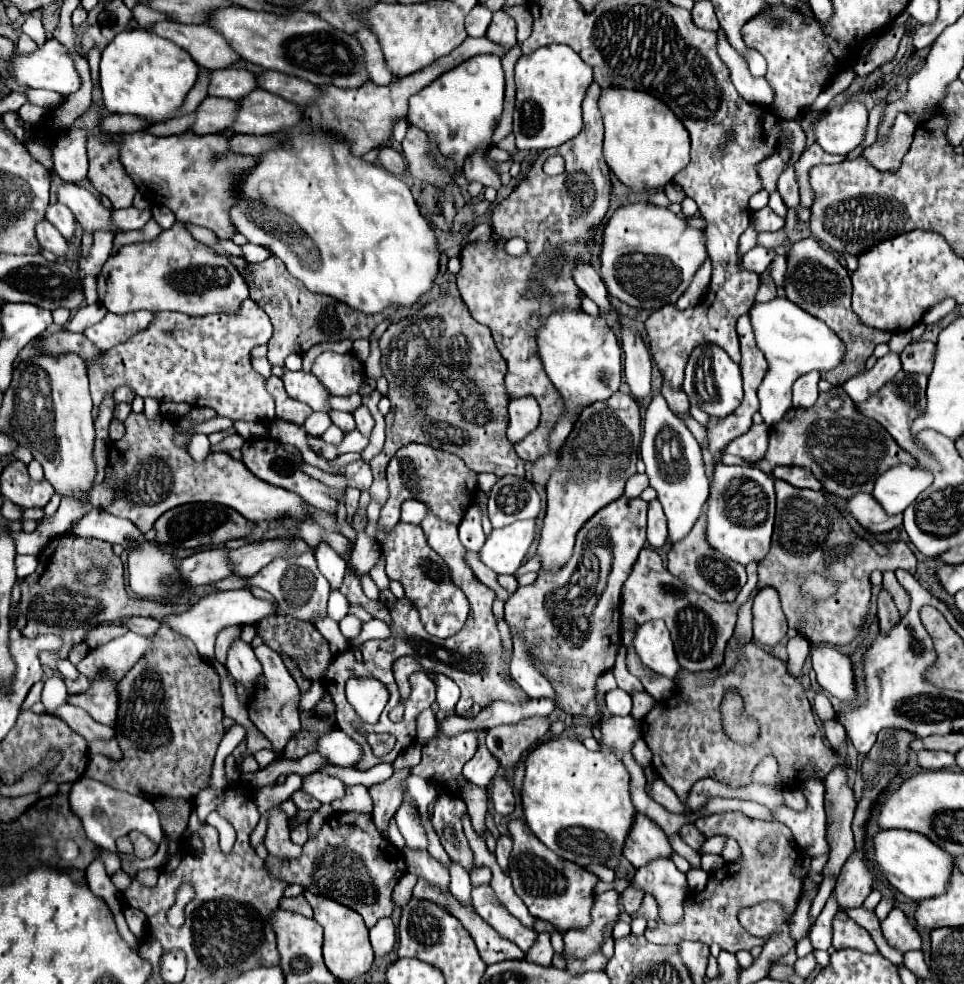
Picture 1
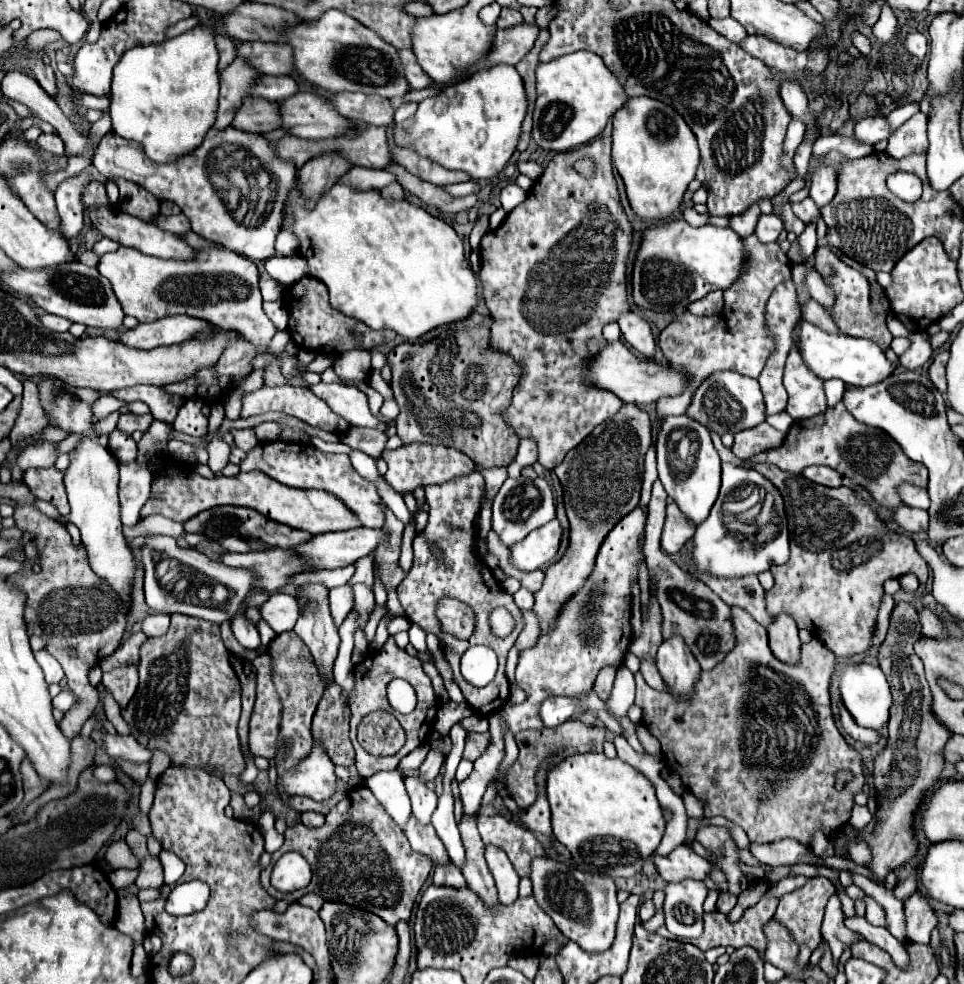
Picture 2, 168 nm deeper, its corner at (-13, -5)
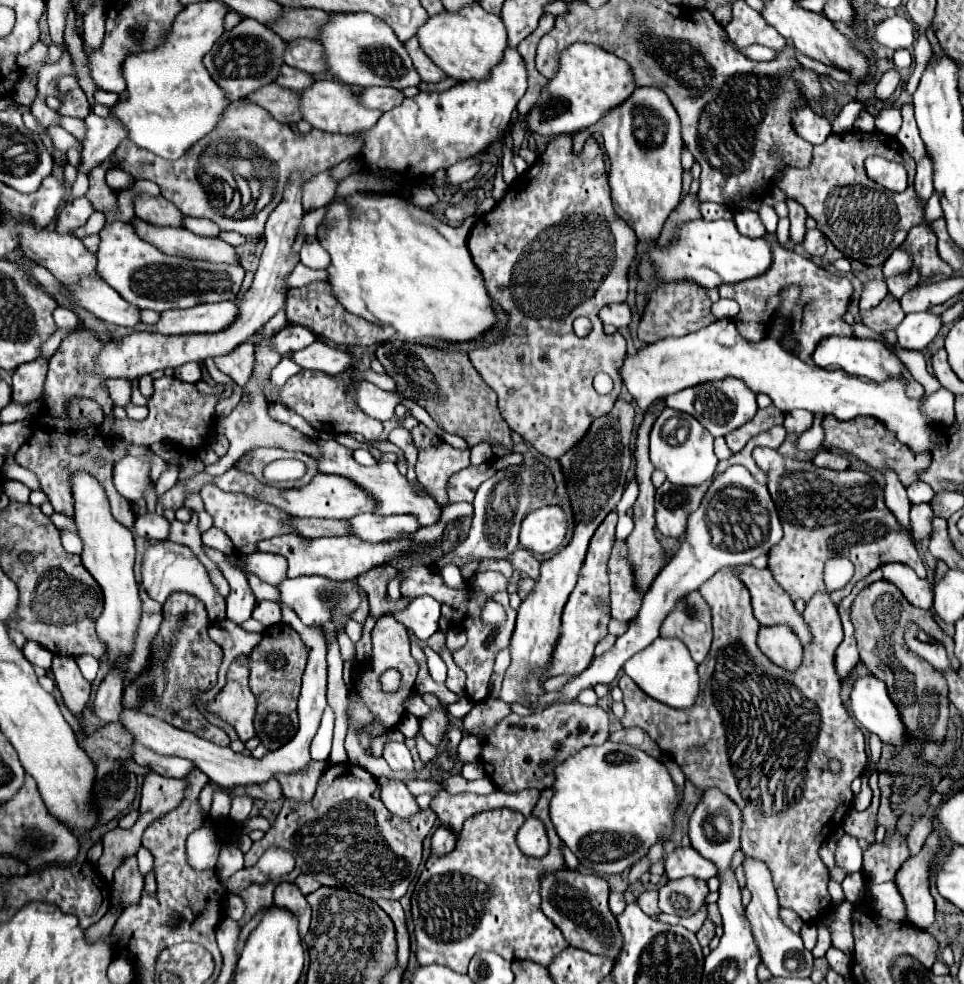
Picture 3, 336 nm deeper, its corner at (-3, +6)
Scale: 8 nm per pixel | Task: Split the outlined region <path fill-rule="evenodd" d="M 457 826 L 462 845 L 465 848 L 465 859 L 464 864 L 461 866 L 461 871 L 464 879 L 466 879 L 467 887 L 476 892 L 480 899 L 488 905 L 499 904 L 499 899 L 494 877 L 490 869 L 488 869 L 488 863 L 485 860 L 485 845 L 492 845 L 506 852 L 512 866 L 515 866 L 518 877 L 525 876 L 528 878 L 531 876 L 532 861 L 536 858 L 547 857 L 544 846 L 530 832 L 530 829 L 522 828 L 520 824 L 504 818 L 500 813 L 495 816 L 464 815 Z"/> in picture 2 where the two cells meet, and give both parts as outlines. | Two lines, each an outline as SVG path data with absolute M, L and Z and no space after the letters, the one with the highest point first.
M500 813L495 816L480 815L477 819L477 827L485 845L495 846L506 852L512 866L515 866L518 877L531 876L532 861L536 858L547 857L544 846L530 832L530 829L522 828L520 824L504 818Z
M464 815L457 824L462 845L465 848L465 859L461 871L466 879L467 887L476 892L484 903L496 905L499 904L498 892L495 888L494 877L485 860L485 843L477 827L478 817L478 815Z

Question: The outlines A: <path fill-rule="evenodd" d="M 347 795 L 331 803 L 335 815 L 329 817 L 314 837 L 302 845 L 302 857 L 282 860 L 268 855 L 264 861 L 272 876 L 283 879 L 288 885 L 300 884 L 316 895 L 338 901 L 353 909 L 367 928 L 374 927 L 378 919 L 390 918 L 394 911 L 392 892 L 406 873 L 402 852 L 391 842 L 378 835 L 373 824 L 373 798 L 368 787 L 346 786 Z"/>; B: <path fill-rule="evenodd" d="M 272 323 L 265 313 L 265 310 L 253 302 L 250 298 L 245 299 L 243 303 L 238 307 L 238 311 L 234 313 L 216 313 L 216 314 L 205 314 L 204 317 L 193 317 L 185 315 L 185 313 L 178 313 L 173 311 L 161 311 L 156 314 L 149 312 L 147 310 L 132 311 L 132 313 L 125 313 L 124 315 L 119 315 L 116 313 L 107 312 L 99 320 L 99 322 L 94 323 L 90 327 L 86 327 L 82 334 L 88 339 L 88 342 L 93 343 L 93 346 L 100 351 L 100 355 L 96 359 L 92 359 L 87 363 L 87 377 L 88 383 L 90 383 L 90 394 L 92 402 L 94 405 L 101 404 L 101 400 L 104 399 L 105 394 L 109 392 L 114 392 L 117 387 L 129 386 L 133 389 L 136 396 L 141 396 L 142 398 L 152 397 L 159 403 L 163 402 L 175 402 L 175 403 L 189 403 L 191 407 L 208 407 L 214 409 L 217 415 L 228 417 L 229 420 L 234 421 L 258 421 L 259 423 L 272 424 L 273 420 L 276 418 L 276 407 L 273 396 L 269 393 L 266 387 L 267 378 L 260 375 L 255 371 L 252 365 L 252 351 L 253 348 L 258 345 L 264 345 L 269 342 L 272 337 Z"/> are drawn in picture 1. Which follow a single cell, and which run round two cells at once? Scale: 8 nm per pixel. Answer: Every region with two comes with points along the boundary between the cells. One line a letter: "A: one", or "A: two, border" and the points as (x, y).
A: two, border (336, 813), (356, 811), (371, 816)
B: two, border (154, 314), (153, 318), (144, 328), (138, 330), (123, 342), (100, 352)

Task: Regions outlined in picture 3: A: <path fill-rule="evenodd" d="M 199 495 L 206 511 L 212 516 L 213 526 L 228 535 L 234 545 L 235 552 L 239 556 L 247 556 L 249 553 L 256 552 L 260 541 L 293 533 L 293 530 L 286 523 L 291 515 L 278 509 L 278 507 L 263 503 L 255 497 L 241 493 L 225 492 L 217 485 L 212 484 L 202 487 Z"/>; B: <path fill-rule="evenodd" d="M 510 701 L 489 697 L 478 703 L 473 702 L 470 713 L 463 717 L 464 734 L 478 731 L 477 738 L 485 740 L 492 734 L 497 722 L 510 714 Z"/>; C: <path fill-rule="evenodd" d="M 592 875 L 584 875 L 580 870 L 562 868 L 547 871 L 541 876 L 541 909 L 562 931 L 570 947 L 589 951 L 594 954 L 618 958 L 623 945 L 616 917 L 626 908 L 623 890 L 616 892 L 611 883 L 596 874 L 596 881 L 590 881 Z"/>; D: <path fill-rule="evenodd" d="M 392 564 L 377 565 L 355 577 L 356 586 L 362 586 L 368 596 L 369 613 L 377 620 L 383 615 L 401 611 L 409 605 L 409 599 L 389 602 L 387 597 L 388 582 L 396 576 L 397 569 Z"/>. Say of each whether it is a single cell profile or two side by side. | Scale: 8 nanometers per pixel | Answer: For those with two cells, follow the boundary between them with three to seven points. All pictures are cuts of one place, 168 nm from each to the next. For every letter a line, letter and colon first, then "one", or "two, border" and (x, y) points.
A: one
B: one
C: two, border (611, 887), (607, 894), (607, 906), (616, 916)
D: one

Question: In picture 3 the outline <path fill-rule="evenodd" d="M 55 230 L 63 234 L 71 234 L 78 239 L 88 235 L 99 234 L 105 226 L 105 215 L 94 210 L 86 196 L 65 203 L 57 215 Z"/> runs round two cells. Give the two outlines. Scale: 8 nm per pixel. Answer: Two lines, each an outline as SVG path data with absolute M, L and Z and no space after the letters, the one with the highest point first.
M86 196L81 199L74 198L74 201L65 203L57 215L55 230L63 234L71 234L73 229L80 228L88 221L94 213L94 207Z
M95 210L84 225L71 231L71 235L78 237L78 239L83 239L88 235L99 234L103 226L105 226L105 215Z

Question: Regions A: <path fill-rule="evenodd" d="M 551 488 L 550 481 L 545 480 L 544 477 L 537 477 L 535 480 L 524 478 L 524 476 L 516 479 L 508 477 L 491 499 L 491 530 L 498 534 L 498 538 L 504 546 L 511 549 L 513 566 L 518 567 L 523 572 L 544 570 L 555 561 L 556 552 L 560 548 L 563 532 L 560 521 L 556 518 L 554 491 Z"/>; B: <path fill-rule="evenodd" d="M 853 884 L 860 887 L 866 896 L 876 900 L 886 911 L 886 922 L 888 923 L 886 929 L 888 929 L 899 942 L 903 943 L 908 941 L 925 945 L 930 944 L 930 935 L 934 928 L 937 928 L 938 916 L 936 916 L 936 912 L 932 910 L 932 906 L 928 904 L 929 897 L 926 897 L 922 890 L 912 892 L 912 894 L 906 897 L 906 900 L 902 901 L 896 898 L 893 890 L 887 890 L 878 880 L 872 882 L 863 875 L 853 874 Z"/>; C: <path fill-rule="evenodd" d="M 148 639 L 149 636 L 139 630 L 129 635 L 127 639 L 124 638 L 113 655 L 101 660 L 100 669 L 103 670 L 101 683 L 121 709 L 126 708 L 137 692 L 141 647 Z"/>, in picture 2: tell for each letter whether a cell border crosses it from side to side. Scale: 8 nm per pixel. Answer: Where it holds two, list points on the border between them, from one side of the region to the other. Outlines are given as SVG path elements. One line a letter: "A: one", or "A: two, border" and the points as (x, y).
A: two, border (555, 518), (535, 527), (510, 548)
B: two, border (903, 901), (905, 921), (907, 940)
C: two, border (137, 668), (135, 666), (123, 665), (103, 673)

